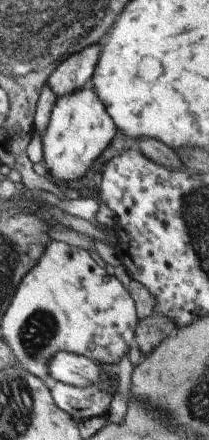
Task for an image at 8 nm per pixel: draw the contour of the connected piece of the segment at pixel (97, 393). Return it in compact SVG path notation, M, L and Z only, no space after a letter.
M54 382L50 392L59 409L66 411L76 422L102 416L112 402L109 387L75 387Z

